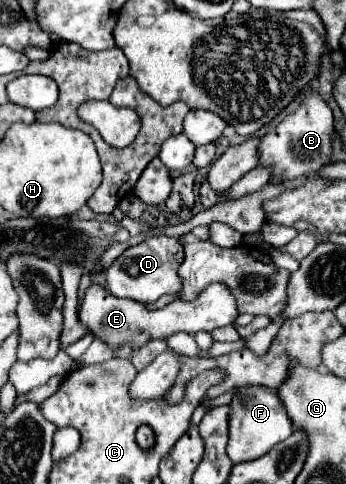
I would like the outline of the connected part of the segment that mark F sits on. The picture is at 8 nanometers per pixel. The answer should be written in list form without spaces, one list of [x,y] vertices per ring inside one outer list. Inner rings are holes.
[[[243,386],[231,400],[231,420],[229,420],[229,444],[227,456],[233,464],[241,464],[247,460],[257,460],[267,454],[275,444],[287,440],[293,434],[291,418],[279,400],[277,390],[265,386]]]

